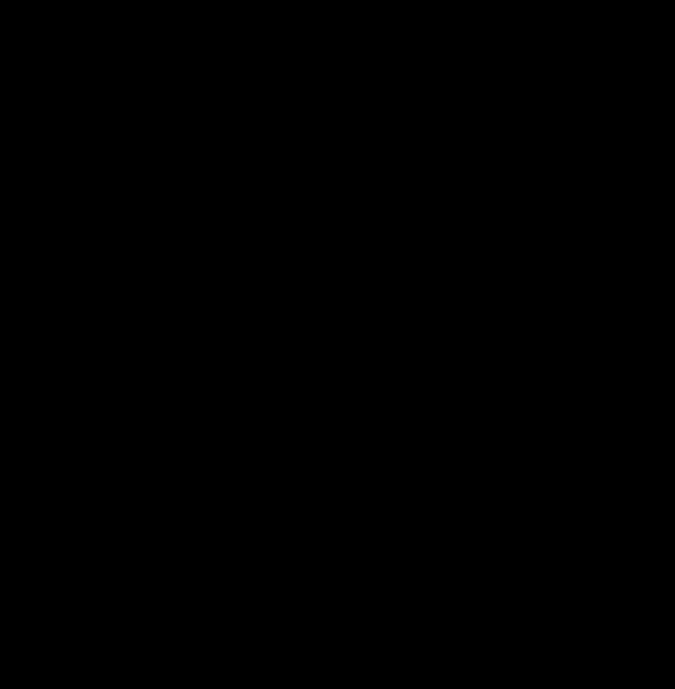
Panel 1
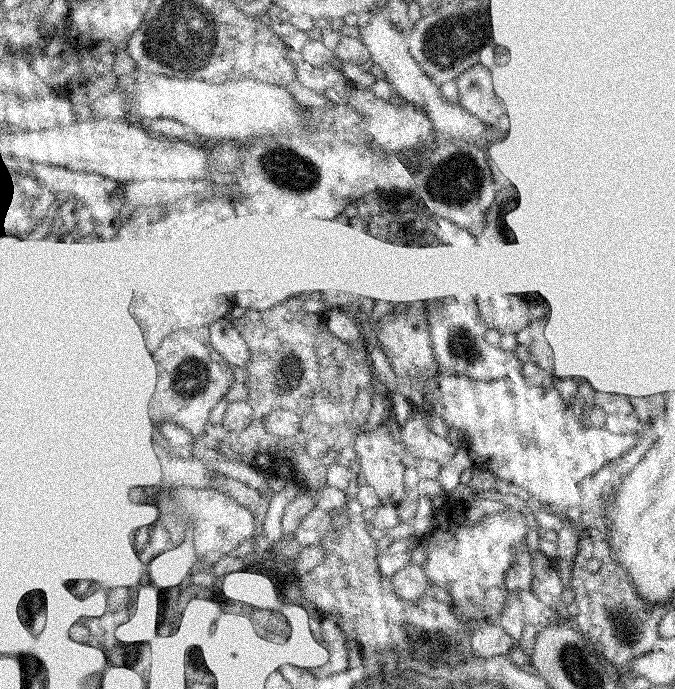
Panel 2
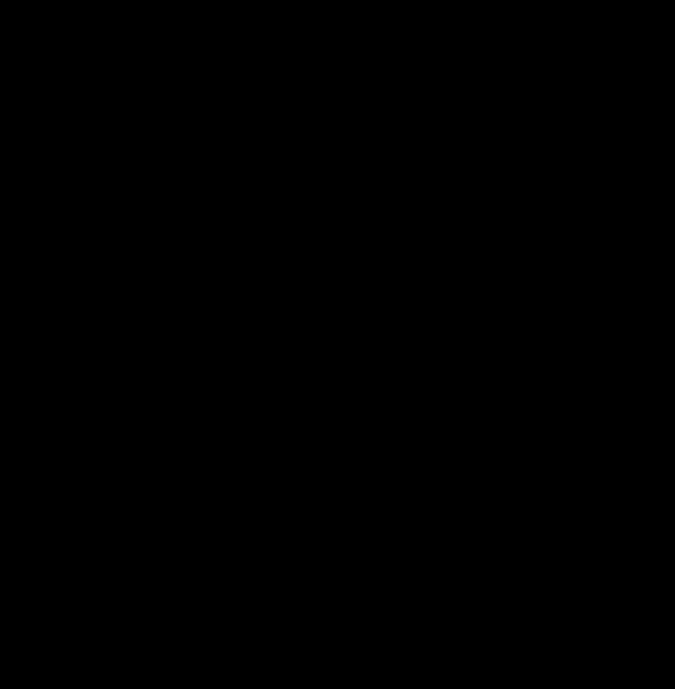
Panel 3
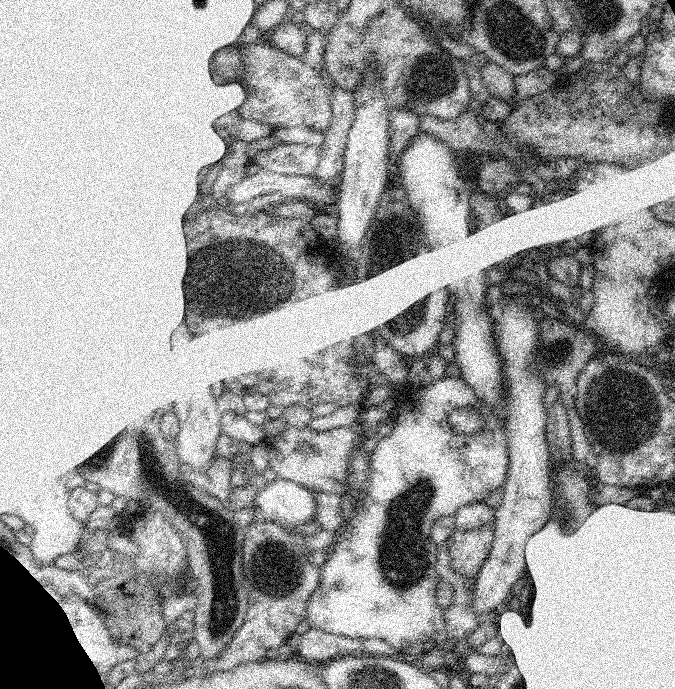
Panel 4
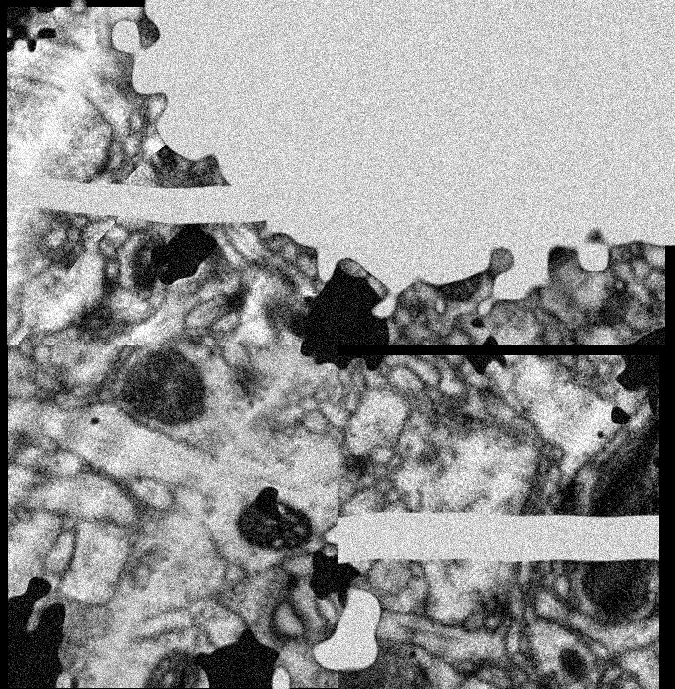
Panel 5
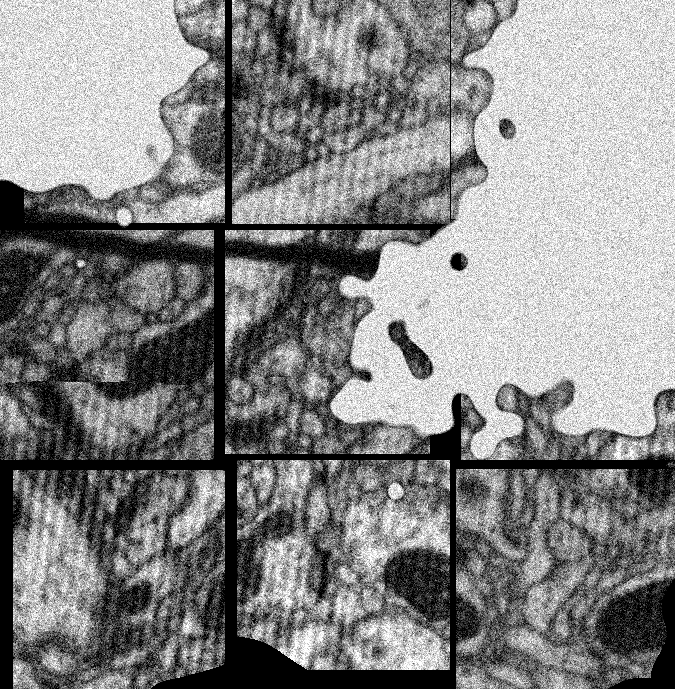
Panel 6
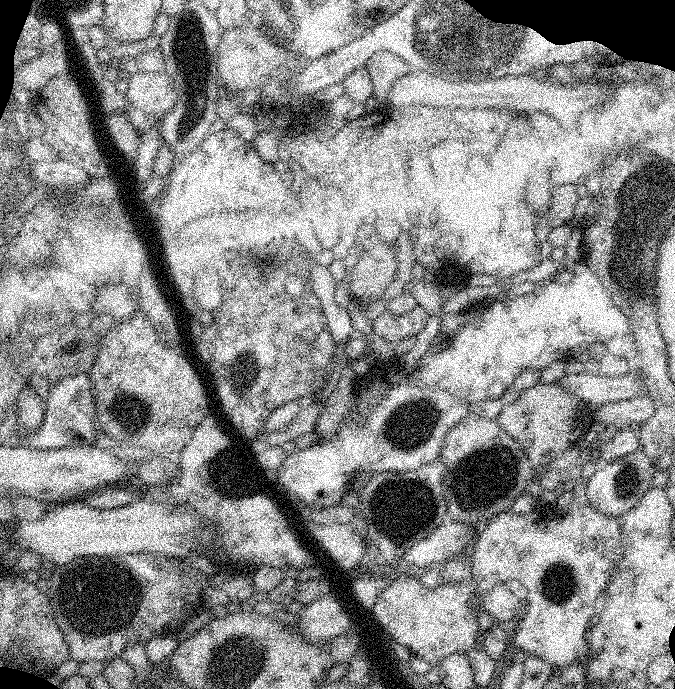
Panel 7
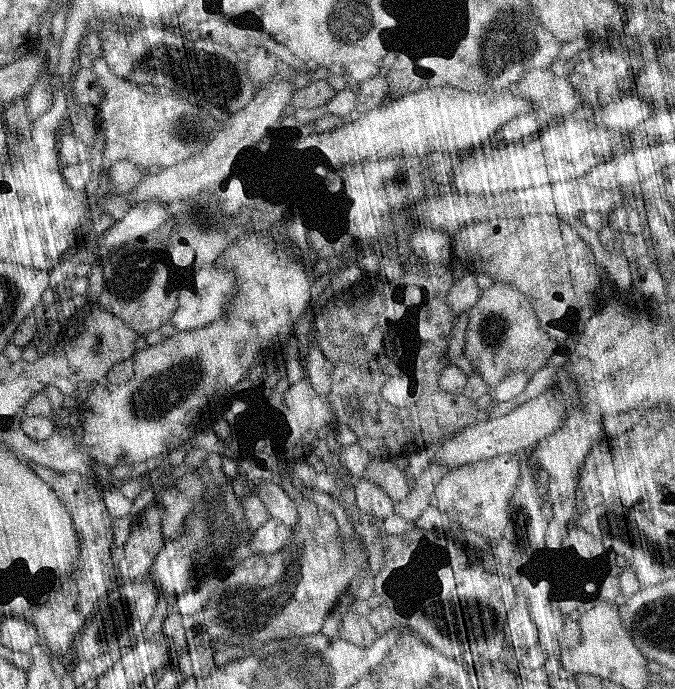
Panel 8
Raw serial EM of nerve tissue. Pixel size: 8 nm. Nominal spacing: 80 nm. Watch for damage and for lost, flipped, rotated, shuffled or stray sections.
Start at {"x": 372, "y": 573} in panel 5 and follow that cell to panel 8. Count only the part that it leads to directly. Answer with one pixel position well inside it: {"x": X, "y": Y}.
{"x": 270, "y": 536}

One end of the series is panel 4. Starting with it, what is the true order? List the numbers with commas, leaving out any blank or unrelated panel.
4, 6, 8, 2, 7, 5

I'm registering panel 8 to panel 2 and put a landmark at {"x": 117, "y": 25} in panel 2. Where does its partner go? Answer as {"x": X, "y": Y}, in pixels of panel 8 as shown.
{"x": 570, "y": 21}

